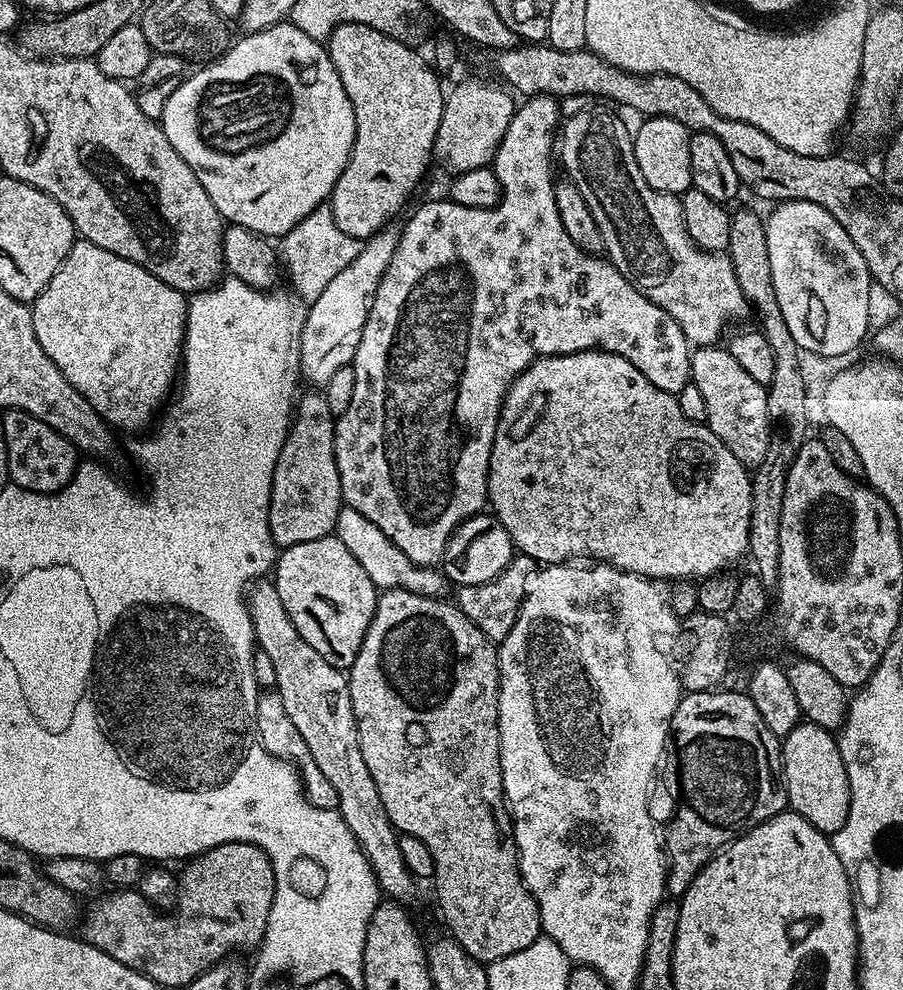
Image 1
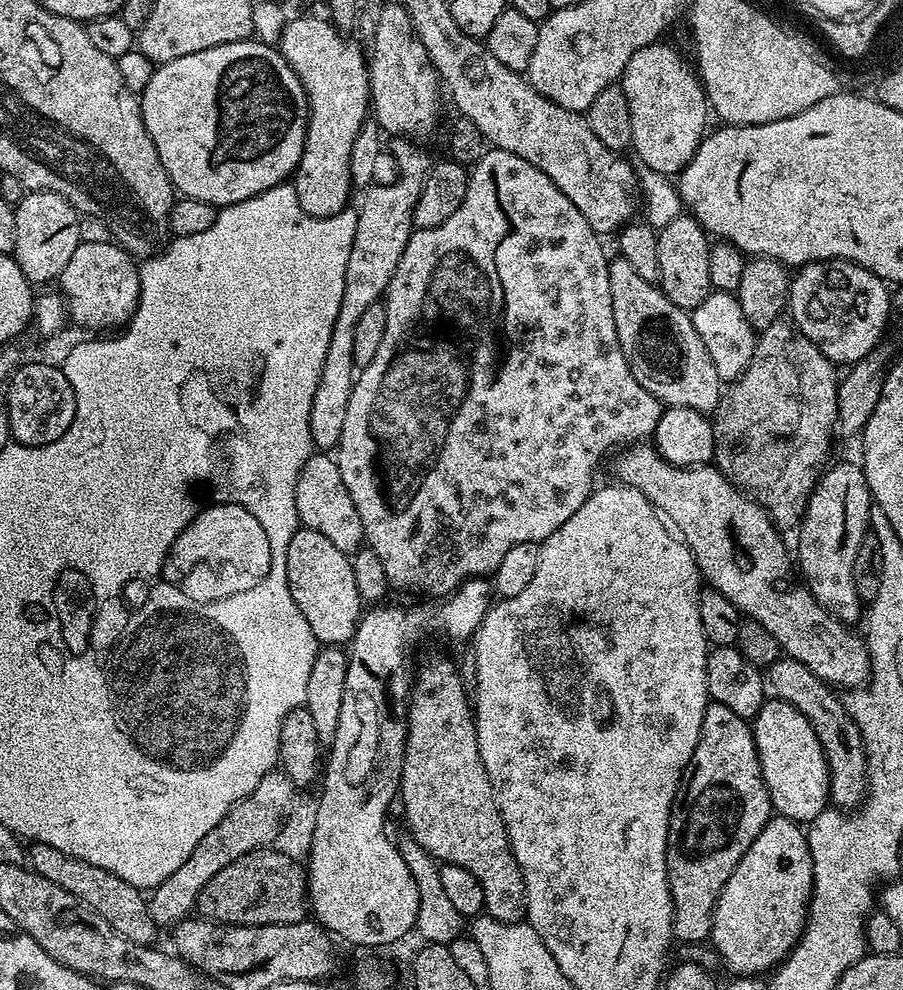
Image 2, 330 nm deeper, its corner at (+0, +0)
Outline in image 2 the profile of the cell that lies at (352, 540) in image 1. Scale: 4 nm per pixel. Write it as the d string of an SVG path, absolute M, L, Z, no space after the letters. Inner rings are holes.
M313 454L302 466L298 474L298 490L294 490L294 502L298 506L298 518L303 527L318 530L338 550L355 554L365 543L362 530L362 518L358 518L358 509L346 482L342 482L342 470L338 470L335 459L328 454Z

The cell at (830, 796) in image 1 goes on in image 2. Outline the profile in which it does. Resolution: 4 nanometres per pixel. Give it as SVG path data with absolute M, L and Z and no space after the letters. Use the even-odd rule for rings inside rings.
M775 698L765 699L751 725L773 813L797 822L818 818L829 807L830 797L826 758L814 727L789 702Z

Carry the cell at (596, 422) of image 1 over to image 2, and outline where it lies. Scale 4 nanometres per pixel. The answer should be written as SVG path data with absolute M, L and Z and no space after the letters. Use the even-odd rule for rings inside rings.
M637 442L625 447L615 460L616 472L620 475L617 476L619 483L636 488L657 512L667 517L671 527L682 537L684 545L692 551L692 557L700 567L701 577L706 581L707 587L718 590L718 594L726 594L726 598L730 598L730 602L734 602L734 606L747 619L766 626L766 630L770 630L770 634L778 638L781 653L785 657L796 659L803 666L809 667L818 678L837 689L851 690L869 683L872 660L868 656L865 637L861 633L859 636L852 632L856 630L841 622L837 616L831 616L812 597L812 591L797 579L789 545L787 548L780 537L783 536L781 529L777 528L757 500L738 491L719 468L679 468L664 459L648 442Z

